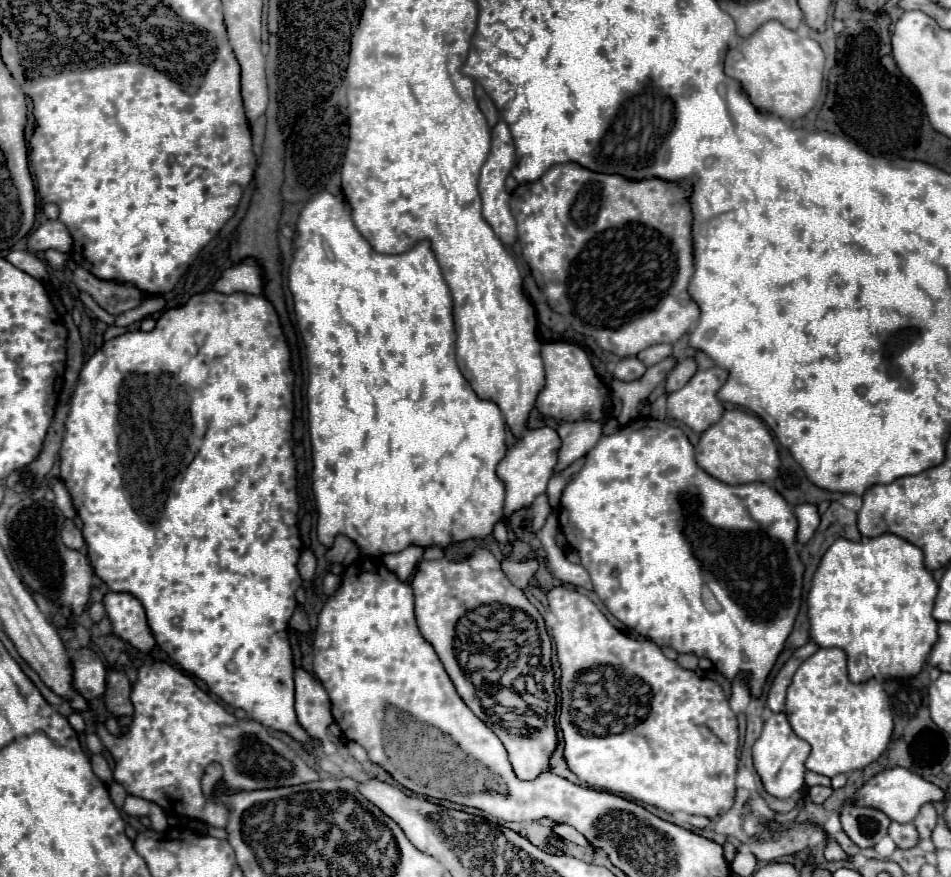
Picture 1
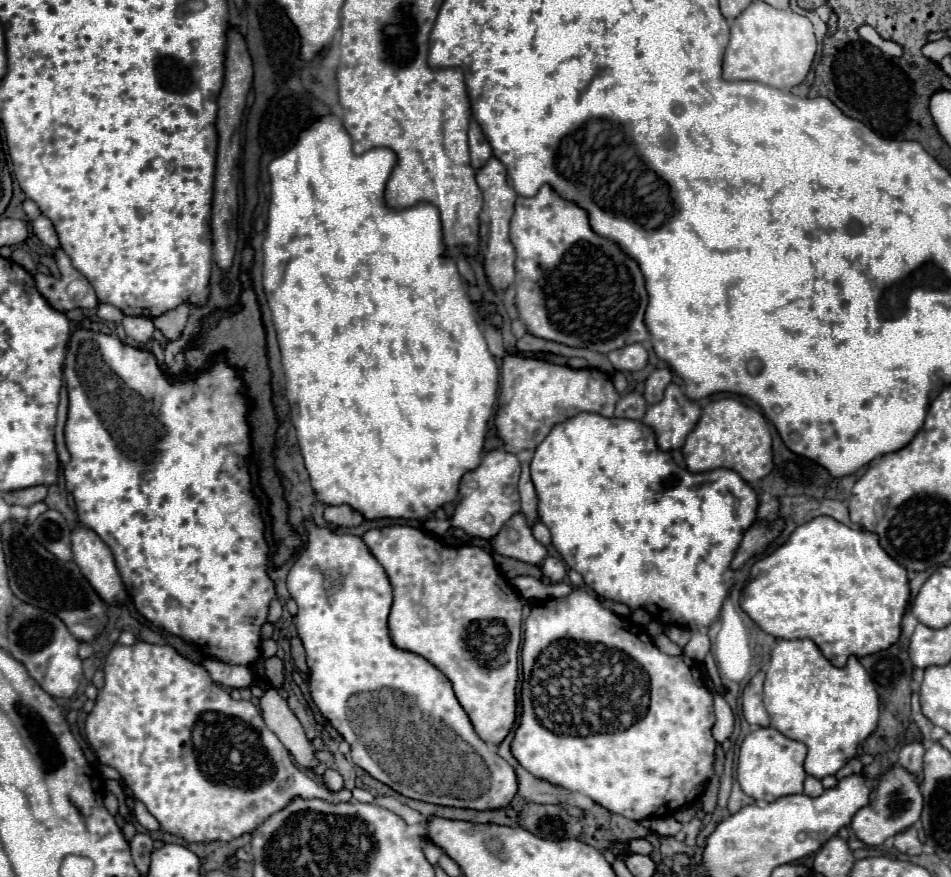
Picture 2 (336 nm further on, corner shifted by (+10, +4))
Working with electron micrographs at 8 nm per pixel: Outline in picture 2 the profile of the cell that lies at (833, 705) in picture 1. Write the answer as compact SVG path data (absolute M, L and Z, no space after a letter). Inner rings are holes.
M808 638L778 640L778 644L774 646L764 680L764 706L770 714L772 728L776 728L778 732L782 732L792 740L806 744L808 756L804 768L810 776L818 780L836 774L856 754L858 746L874 732L878 722L878 694L872 678L858 662L858 658L850 656L844 668L836 668L822 656L816 644Z

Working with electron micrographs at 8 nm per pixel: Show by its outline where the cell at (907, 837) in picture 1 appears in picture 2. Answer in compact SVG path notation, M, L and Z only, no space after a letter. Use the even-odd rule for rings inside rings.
M908 828L908 832L900 832L900 836L894 838L894 846L908 856L922 854L922 844L920 844L914 828Z

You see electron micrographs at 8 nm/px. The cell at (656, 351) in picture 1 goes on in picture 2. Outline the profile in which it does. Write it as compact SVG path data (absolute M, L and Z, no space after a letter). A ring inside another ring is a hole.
M628 344L620 350L614 350L608 354L608 360L612 366L620 372L636 372L642 370L648 362L648 352L642 344Z

